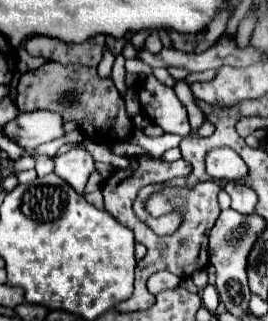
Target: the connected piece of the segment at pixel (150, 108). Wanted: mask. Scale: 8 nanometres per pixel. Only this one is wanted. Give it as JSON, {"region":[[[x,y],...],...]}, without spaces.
{"region":[[[149,74],[149,84],[139,88],[139,100],[143,110],[149,112],[151,122],[161,126],[165,132],[179,136],[191,134],[185,106],[179,102],[173,88],[157,82],[153,74]]]}

